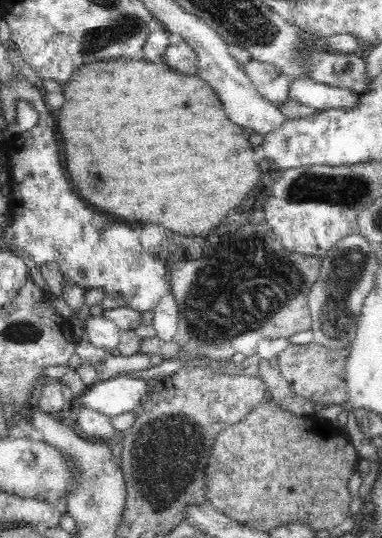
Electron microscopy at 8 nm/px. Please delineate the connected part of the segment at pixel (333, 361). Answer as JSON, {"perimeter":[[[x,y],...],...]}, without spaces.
{"perimeter":[[[314,340],[307,345],[291,344],[278,357],[278,369],[282,373],[291,390],[297,395],[314,403],[341,404],[344,405],[349,397],[347,389],[347,376],[345,366],[349,347],[346,348],[326,348],[316,344]]]}

